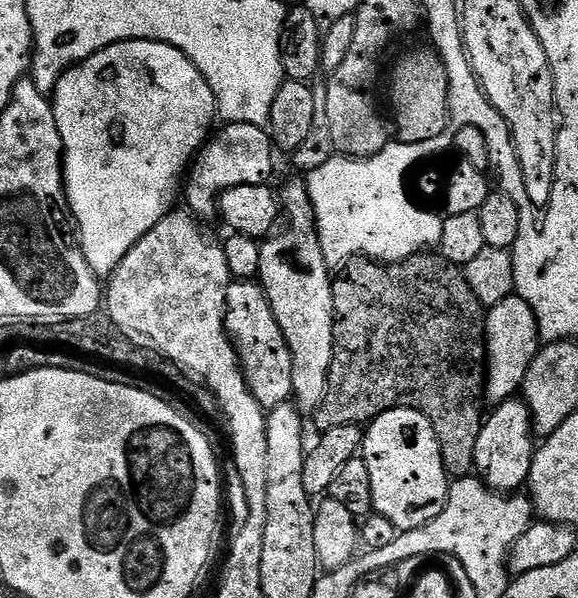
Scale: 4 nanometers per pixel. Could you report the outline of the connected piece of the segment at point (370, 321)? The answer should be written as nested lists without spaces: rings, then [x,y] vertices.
[[[430,250],[394,263],[355,258],[345,262],[333,286],[334,349],[326,397],[322,399],[322,407],[312,416],[317,431],[324,433],[330,428],[353,424],[366,426],[388,410],[411,408],[432,422],[447,477],[471,475],[474,472],[476,438],[484,419],[486,312],[476,294],[472,294],[465,271]]]

